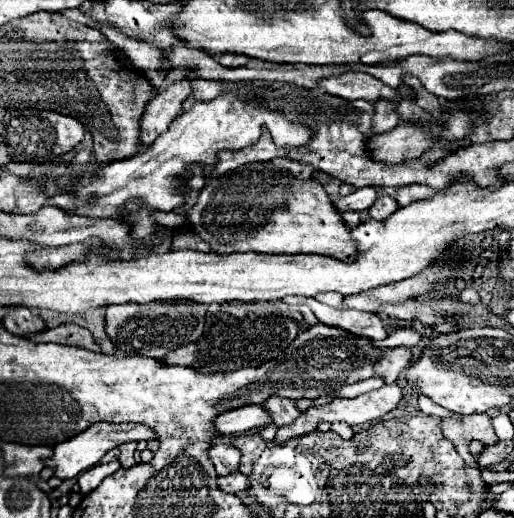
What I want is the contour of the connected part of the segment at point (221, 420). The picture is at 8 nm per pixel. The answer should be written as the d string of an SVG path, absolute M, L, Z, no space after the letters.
M241 406L235 410L229 410L215 418L215 426L219 434L241 434L253 428L269 426L273 418L263 406Z

